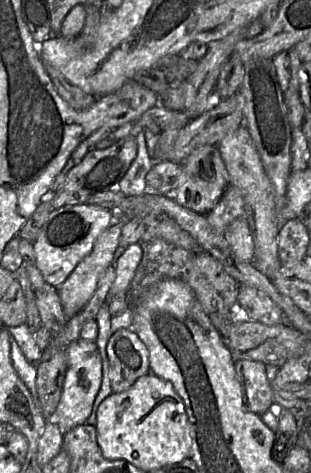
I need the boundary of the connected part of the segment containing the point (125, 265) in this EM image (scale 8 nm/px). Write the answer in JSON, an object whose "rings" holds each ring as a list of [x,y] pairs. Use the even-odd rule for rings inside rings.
{"rings":[[[131,244],[125,248],[119,259],[115,261],[116,277],[105,301],[107,306],[109,306],[110,300],[114,296],[128,291],[142,259],[142,254],[143,251],[139,244]]]}

